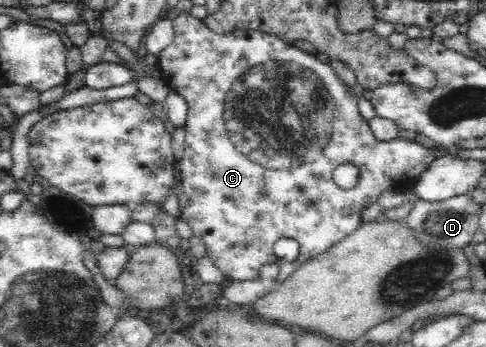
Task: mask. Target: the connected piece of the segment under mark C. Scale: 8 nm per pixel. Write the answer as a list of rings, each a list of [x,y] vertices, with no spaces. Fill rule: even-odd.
[[[175,18],[172,21],[174,39],[168,47],[165,47],[165,50],[158,54],[157,70],[169,90],[183,96],[187,103],[187,116],[183,127],[186,133],[185,151],[182,158],[176,161],[176,169],[183,194],[189,199],[189,206],[183,209],[180,214],[182,220],[187,222],[193,230],[193,234],[201,238],[206,244],[207,257],[215,263],[215,266],[230,282],[262,280],[260,268],[268,263],[273,263],[280,267],[279,275],[274,284],[282,283],[302,265],[318,257],[330,246],[337,244],[354,230],[357,230],[357,227],[363,223],[361,212],[378,203],[379,196],[383,192],[399,192],[408,188],[413,190],[420,174],[425,172],[439,156],[437,149],[427,149],[415,141],[399,140],[399,138],[388,142],[377,141],[368,122],[359,114],[357,108],[359,96],[354,94],[351,87],[343,82],[331,64],[323,63],[315,55],[309,54],[293,44],[290,45],[273,34],[265,34],[260,30],[236,30],[229,34],[220,35],[209,30],[203,19],[177,20]],[[346,164],[353,165],[359,171],[357,185],[349,190],[341,188],[333,181],[335,169]],[[280,238],[292,238],[299,243],[299,257],[294,262],[283,262],[273,252],[273,246]]]

